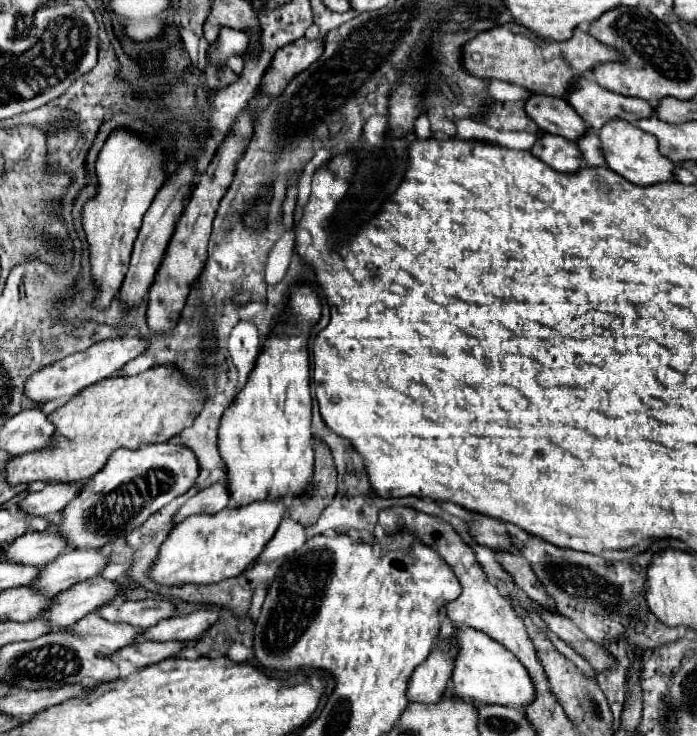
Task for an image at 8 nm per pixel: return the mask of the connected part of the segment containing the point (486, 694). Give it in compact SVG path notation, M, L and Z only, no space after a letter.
M458 628L452 634L452 642L458 648L452 670L454 696L472 702L502 704L502 706L524 706L534 698L534 686L526 668L510 650L492 640L488 634L474 628Z

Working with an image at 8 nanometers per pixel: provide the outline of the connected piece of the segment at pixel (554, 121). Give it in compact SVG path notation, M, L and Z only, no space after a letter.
M532 94L524 102L524 110L540 130L566 136L568 140L576 140L576 136L588 128L564 98Z

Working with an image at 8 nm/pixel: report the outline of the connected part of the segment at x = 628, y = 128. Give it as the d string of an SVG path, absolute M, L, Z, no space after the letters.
M612 118L598 130L598 136L602 140L602 154L604 154L608 168L612 168L616 174L624 176L628 182L638 184L638 186L648 186L648 184L672 180L674 162L664 158L658 152L656 138L652 134L640 132L632 122L624 120L624 118Z

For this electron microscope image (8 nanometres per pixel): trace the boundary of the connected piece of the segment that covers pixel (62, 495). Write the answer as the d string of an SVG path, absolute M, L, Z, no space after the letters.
M46 484L38 492L28 492L26 498L20 500L18 510L28 516L54 516L72 500L72 496L78 492L80 484Z

